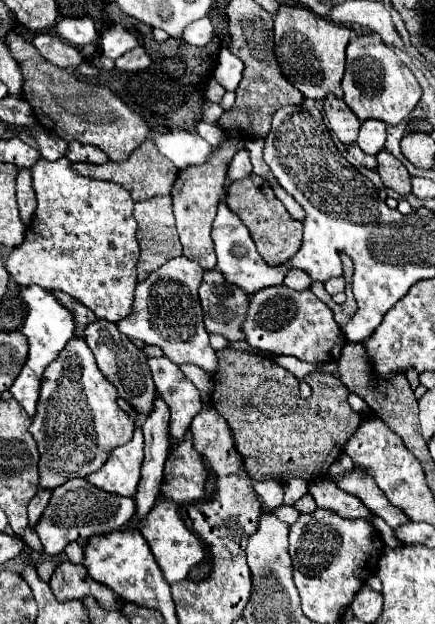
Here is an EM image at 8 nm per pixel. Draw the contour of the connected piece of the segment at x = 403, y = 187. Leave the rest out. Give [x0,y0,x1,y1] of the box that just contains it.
[376,150,412,196]

